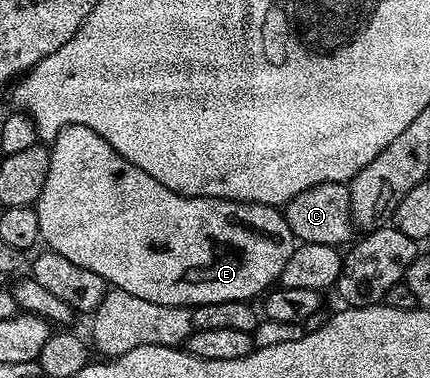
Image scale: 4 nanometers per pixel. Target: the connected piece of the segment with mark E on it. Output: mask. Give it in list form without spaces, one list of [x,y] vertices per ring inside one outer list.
[[[70,125],[63,127],[58,133],[56,139],[51,140],[50,150],[50,173],[46,176],[46,185],[42,189],[42,197],[38,197],[36,202],[36,212],[38,213],[38,225],[40,226],[41,240],[51,250],[57,251],[62,257],[66,257],[66,261],[74,261],[74,265],[82,265],[82,269],[90,269],[90,273],[98,273],[98,277],[102,277],[104,282],[118,290],[125,290],[132,293],[136,297],[142,297],[145,301],[152,301],[157,305],[166,306],[182,306],[182,307],[201,307],[202,305],[210,305],[218,301],[252,301],[257,297],[263,296],[279,280],[282,269],[286,269],[286,261],[290,261],[290,253],[294,253],[294,249],[298,246],[298,240],[290,233],[290,225],[286,225],[283,214],[275,207],[267,207],[261,203],[243,203],[242,201],[234,201],[233,199],[211,199],[210,197],[194,197],[193,195],[179,195],[170,189],[166,189],[166,185],[162,185],[162,181],[154,181],[154,177],[150,177],[150,173],[146,173],[142,169],[138,169],[138,165],[134,165],[130,161],[126,161],[126,157],[118,154],[111,145],[102,137],[98,137],[98,133],[94,133],[94,129],[86,129],[86,125]]]

